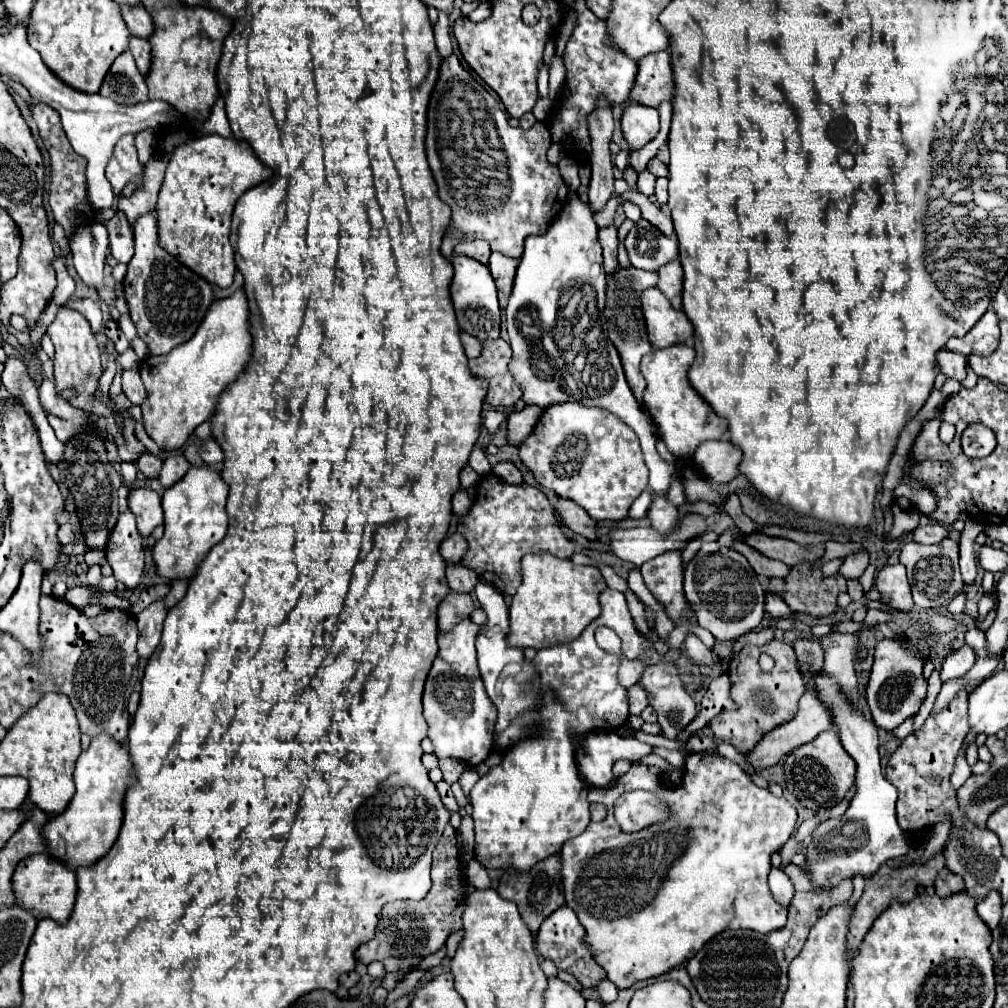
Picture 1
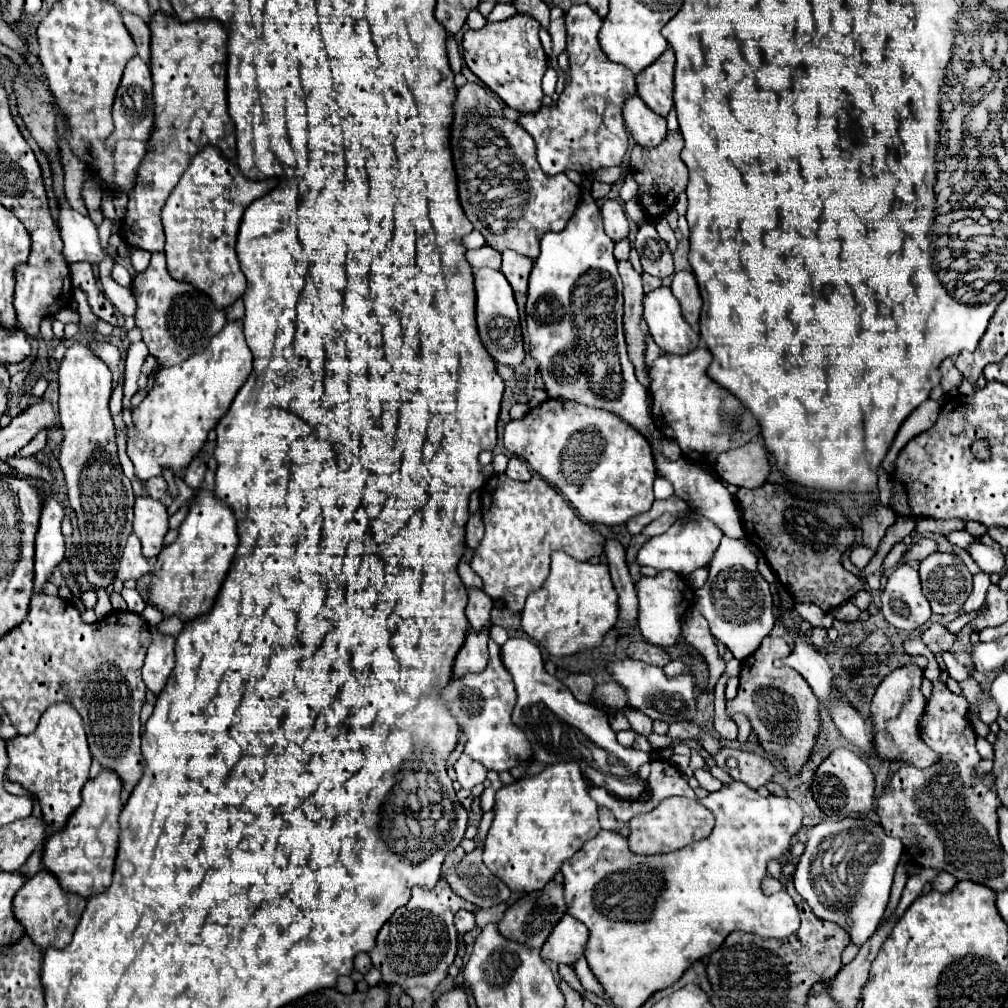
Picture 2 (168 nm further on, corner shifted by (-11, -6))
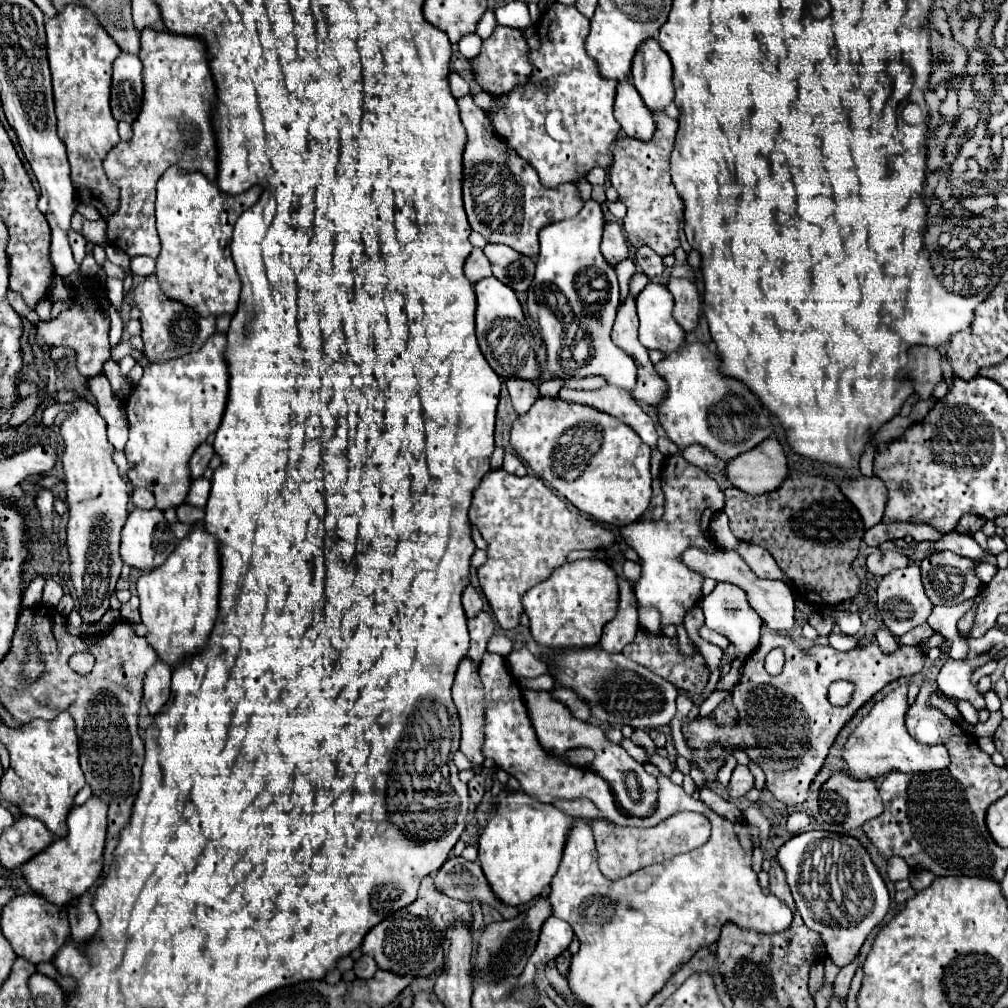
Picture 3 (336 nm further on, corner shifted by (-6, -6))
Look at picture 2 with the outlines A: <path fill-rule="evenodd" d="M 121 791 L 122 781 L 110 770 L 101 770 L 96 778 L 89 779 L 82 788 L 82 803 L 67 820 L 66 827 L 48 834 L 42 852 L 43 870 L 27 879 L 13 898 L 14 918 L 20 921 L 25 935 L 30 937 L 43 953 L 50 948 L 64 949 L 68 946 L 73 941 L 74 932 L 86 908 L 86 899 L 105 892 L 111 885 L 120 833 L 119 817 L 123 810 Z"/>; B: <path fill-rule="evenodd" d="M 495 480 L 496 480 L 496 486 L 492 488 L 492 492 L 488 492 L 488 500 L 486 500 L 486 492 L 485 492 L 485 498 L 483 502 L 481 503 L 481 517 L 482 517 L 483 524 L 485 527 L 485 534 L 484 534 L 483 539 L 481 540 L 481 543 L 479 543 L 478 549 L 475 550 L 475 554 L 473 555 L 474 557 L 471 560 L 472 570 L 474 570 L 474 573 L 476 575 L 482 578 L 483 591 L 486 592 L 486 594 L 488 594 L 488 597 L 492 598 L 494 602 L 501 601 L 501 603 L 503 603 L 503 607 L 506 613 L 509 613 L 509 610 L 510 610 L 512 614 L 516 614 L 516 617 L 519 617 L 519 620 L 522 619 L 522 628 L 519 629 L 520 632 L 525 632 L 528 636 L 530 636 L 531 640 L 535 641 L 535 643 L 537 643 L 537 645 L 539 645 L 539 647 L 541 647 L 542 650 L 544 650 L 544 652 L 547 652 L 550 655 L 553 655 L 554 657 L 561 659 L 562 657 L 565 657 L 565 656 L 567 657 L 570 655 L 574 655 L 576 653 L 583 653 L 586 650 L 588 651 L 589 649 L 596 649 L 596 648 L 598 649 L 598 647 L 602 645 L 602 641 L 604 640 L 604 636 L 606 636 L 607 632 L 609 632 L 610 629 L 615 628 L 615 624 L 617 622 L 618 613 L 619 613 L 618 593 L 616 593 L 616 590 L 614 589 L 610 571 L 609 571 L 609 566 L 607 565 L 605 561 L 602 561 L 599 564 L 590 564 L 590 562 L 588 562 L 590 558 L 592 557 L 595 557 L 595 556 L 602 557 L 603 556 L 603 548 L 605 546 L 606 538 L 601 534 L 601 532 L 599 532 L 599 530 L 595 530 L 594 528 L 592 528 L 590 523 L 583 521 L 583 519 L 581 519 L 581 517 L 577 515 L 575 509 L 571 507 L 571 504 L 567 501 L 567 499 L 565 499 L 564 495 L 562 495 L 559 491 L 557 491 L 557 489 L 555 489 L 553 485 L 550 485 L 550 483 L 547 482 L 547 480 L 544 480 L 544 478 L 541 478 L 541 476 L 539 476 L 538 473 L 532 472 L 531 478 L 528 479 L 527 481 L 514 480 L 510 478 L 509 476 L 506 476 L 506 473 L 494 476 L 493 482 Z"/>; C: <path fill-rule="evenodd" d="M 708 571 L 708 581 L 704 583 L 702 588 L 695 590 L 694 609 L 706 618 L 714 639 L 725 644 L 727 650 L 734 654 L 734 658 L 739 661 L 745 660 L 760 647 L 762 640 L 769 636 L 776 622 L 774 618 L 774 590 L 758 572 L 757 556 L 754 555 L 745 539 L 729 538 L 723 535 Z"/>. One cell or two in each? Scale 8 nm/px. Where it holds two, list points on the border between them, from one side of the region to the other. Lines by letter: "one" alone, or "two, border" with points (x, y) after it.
A: two, border (43, 869), (46, 869), (63, 889), (77, 893), (85, 899)
B: two, border (587, 561), (556, 550), (550, 556), (547, 577), (526, 597), (519, 617)
C: one

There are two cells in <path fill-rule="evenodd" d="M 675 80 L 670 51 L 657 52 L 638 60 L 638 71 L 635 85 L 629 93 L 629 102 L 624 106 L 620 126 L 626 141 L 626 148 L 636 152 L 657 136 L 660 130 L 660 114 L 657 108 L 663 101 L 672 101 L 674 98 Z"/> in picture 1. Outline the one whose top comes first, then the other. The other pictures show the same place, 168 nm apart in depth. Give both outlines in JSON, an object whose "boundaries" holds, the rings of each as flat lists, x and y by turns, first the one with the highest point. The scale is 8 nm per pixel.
{"boundaries":[[[670,51,647,55,638,60,637,77,629,93,629,101,658,108,663,101,673,100,674,87]],[[633,101,627,102,624,107,620,126,626,148,634,153,657,136,660,130,660,114,657,108]]]}

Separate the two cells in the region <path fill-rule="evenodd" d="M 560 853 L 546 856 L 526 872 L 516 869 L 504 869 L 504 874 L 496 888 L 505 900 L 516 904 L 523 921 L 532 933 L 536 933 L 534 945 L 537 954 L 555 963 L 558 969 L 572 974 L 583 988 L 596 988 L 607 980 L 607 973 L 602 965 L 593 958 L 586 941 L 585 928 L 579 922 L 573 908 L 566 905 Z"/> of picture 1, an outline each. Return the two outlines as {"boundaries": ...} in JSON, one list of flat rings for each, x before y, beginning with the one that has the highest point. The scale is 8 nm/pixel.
{"boundaries":[[[560,853,546,856,545,859,534,864,526,872,516,869,504,869,504,874,496,888,505,900,516,904,523,921,532,933,538,932,541,924,561,906,566,906,563,879,561,875,562,860]],[[561,906,542,922,534,941,537,954,555,963,558,969,572,974,583,988,596,988,599,983,607,980,607,973,602,965,593,958,586,941,585,928,579,922,575,911,569,906]]]}

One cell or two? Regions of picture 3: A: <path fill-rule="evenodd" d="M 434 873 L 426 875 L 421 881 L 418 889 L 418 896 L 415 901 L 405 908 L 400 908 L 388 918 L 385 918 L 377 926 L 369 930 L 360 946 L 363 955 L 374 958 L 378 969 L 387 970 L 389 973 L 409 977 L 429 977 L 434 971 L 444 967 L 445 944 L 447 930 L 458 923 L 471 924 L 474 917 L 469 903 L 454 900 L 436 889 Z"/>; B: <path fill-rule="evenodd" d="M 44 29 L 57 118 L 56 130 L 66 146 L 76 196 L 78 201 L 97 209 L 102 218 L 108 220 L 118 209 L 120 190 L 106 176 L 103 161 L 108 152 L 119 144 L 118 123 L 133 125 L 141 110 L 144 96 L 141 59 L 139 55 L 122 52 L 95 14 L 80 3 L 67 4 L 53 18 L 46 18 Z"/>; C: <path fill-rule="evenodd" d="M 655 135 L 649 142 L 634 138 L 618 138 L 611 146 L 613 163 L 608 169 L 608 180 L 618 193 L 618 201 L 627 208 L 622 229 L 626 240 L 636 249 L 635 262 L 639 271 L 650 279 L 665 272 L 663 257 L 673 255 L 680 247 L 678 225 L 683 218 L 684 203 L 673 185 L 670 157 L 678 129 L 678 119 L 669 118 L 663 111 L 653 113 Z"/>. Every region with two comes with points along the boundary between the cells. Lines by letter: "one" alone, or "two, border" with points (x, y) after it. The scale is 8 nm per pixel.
A: one
B: two, border (122, 52), (112, 62), (109, 88), (109, 108), (112, 116), (118, 122)
C: two, border (636, 249), (645, 244), (662, 257)

